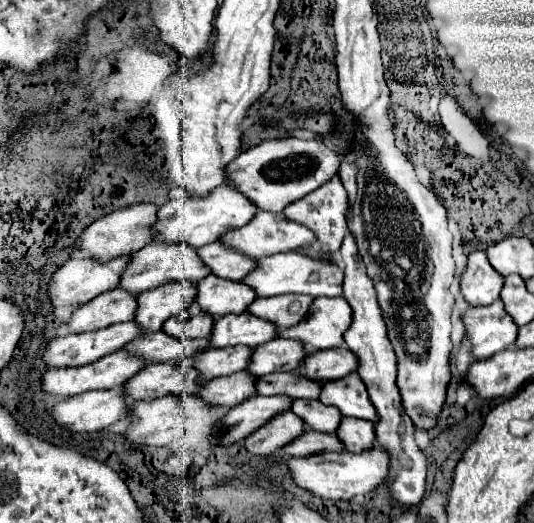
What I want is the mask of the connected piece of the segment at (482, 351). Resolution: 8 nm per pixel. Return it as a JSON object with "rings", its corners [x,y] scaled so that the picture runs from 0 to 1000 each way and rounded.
{"rings":[[[925,576],[914,587],[880,587],[865,602],[865,618],[888,686],[921,683],[925,675],[963,660],[970,641],[970,621],[963,621],[948,602],[940,576]]]}

